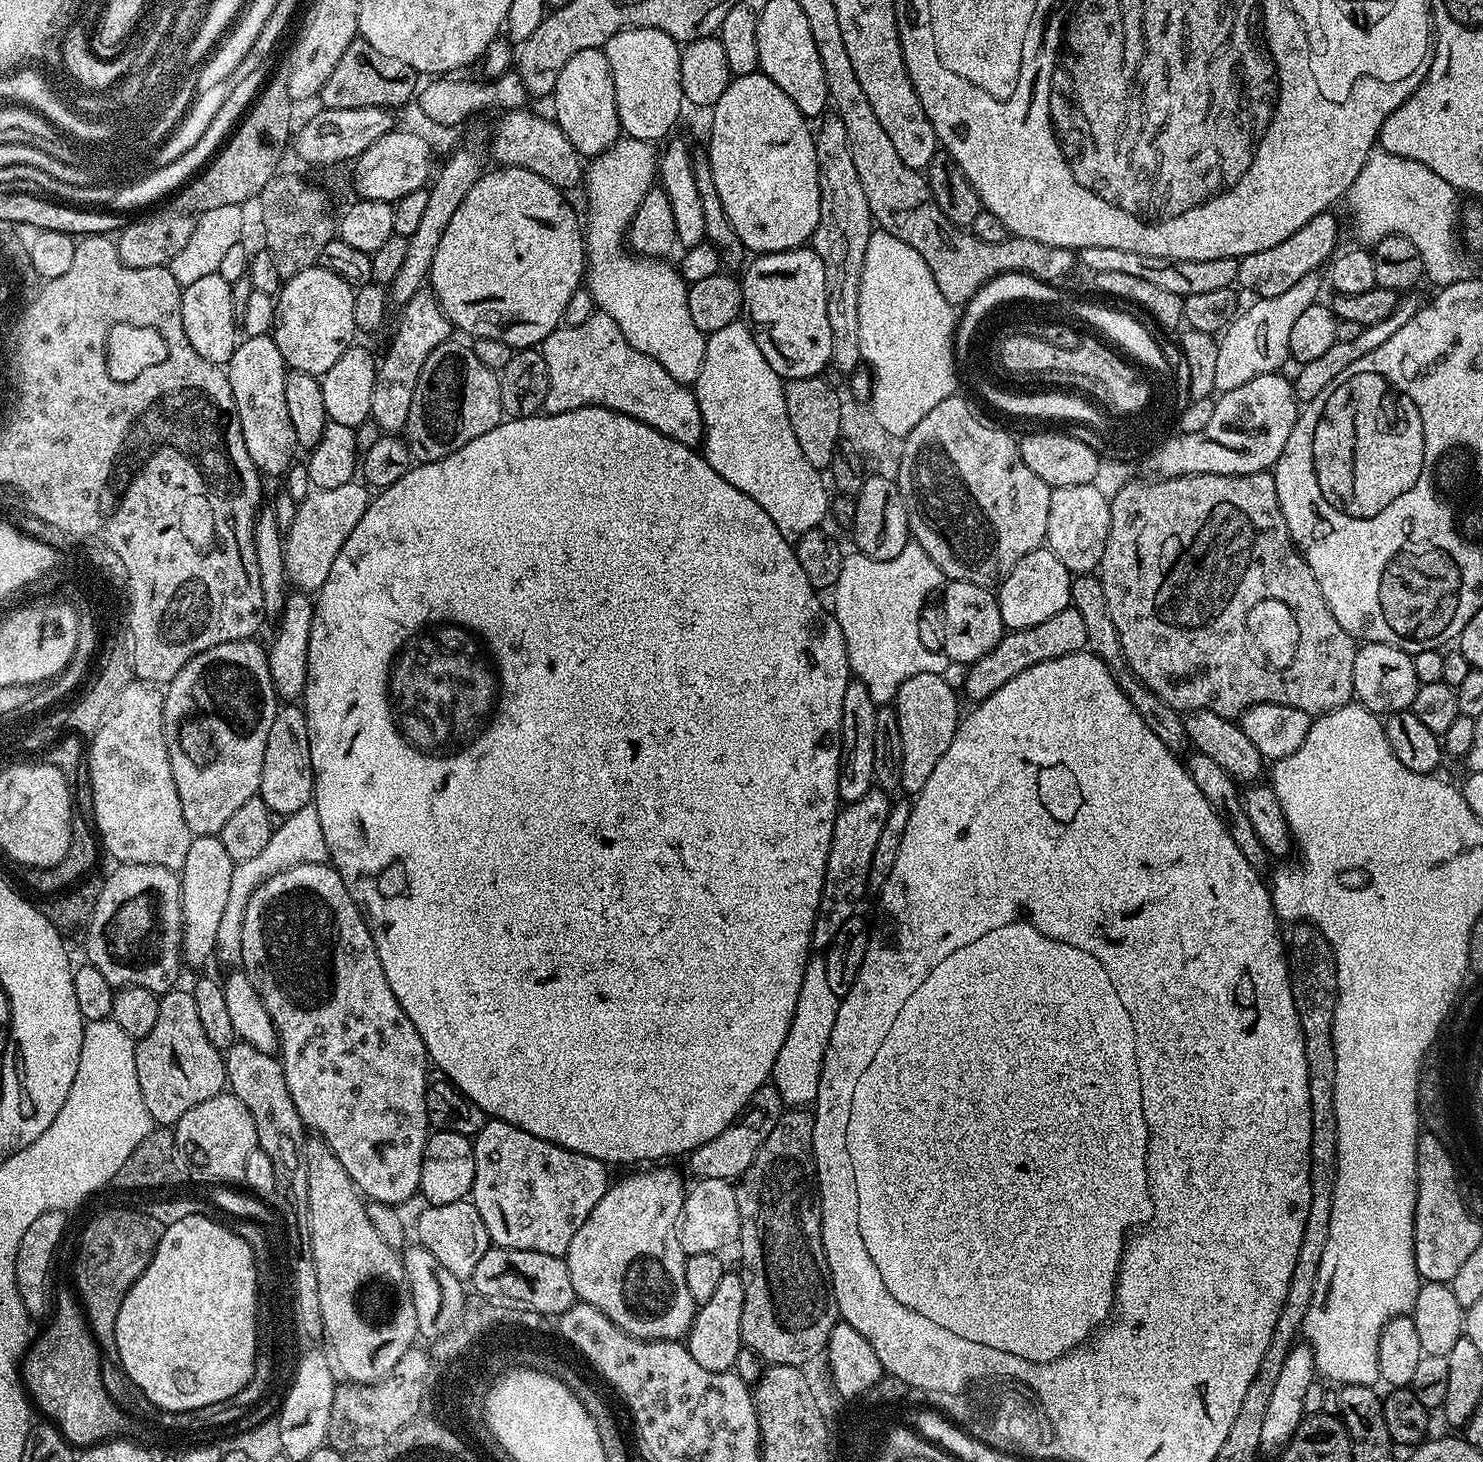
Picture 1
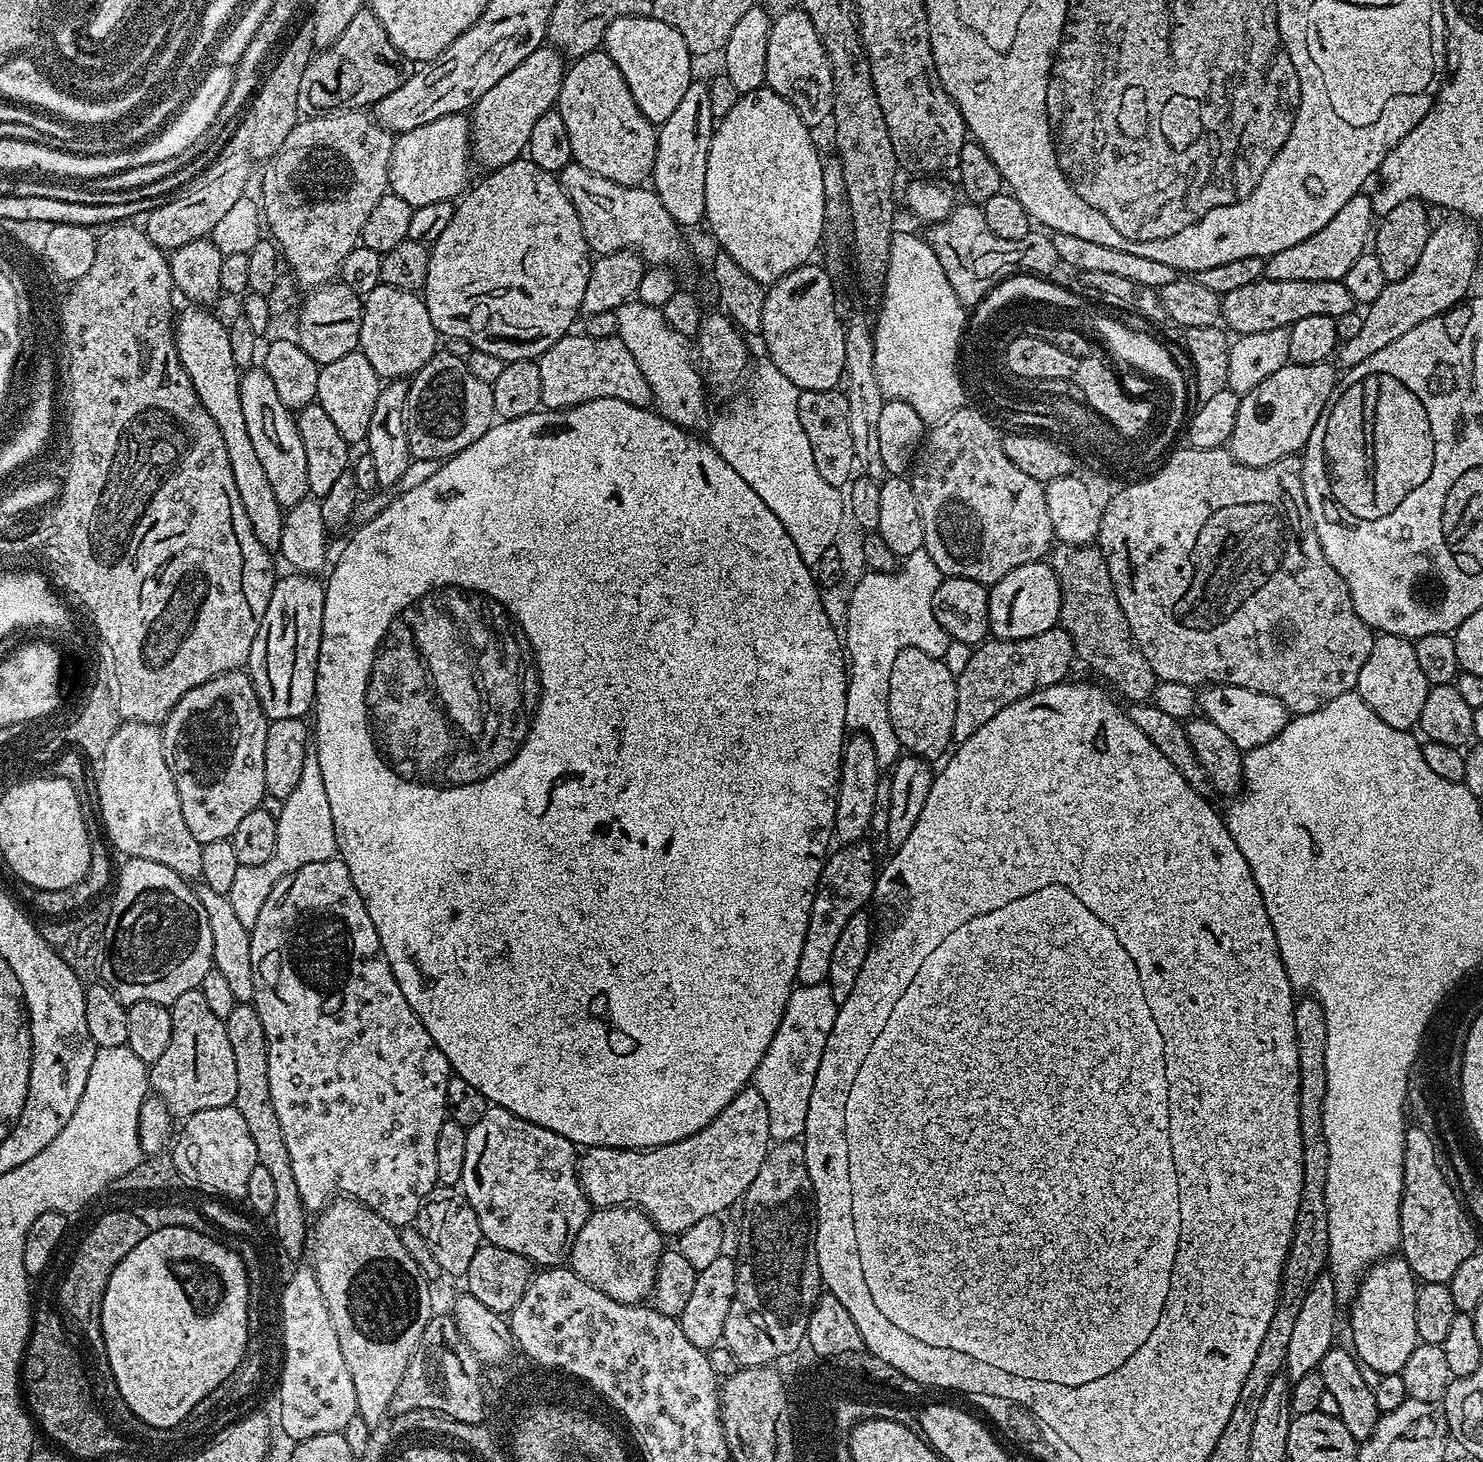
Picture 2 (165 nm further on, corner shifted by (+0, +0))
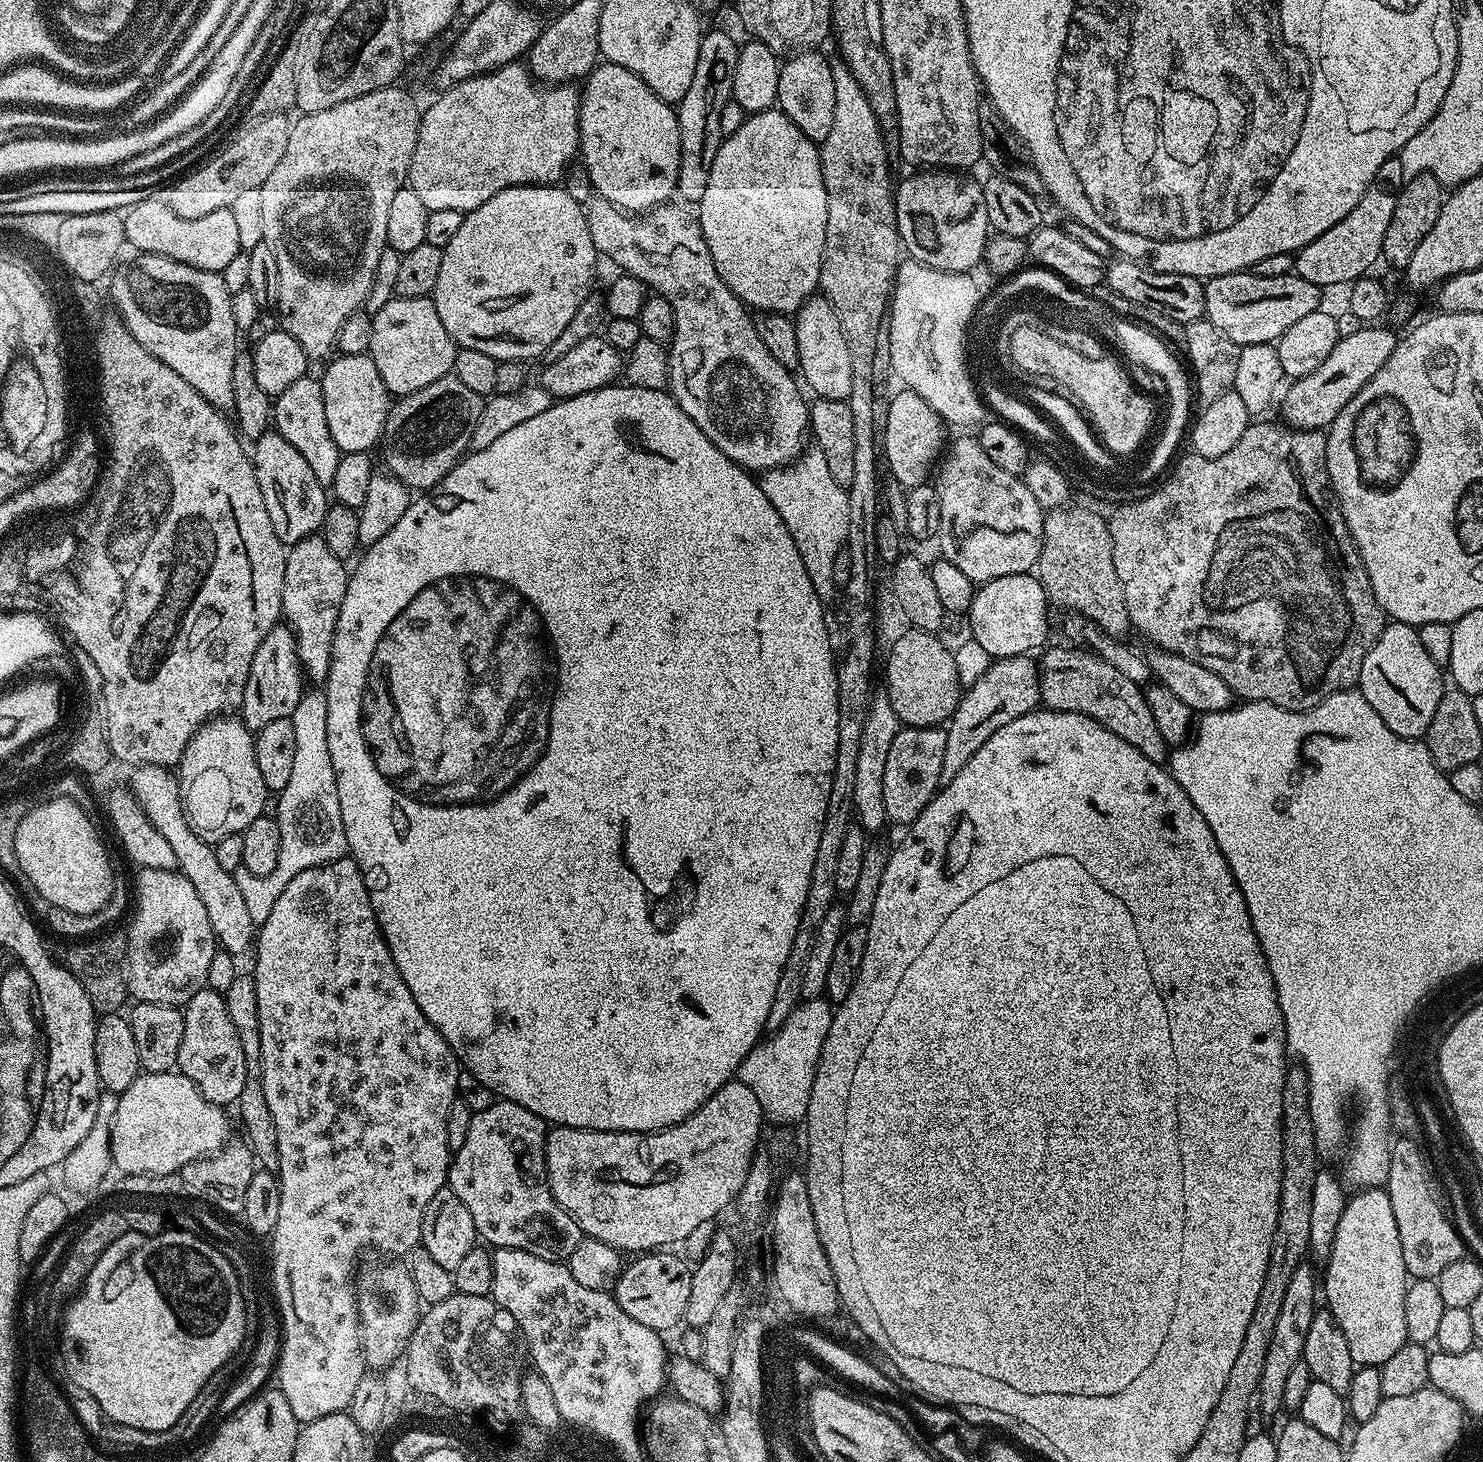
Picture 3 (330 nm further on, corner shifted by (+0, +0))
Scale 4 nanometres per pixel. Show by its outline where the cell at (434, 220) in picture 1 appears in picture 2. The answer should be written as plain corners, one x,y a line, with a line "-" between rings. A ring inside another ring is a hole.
542,46
538,50
534,50
534,54
530,54
530,58
526,58
526,62
514,66
514,70
510,70
510,74
506,74
506,78
501,78
493,88
486,90
486,94
482,94
482,98
478,98
478,102
470,110
471,159
475,163
477,160
484,170
501,168
510,162
521,159
530,142
530,134
534,125
548,111
557,107
565,71
565,57
551,46

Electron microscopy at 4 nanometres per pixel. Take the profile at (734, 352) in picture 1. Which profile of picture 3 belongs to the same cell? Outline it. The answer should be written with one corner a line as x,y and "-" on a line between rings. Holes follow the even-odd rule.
809,447
792,463
782,468
769,468
759,477
758,483
762,494
770,498
770,506
778,510
778,518
782,518
786,530
790,530
790,538
794,538
794,546
798,546
798,554
802,554
806,574
810,574
814,594
822,601
835,601
838,589
834,582
834,558
845,551
849,507
847,491
834,482
822,450

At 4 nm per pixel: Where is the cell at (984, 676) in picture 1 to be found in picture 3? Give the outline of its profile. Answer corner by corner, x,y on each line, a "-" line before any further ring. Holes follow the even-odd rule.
1031,655
993,659
986,674
963,689
954,714
946,721
946,758
942,758
941,785
948,784
958,775
958,770
982,750
990,734
998,734
998,730
1002,730
1006,722
1014,722
1014,718
1037,711
1041,703
1040,666
1032,659

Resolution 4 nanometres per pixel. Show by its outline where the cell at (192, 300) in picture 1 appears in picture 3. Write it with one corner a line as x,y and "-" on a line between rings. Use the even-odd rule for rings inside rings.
153,198
140,202
123,213
124,239
137,249
137,253
158,254
174,258
194,266
198,270
210,270
223,273
225,266
242,250
238,242
236,219
231,208
214,210
214,214
205,214
203,218
182,218
170,210
163,199

